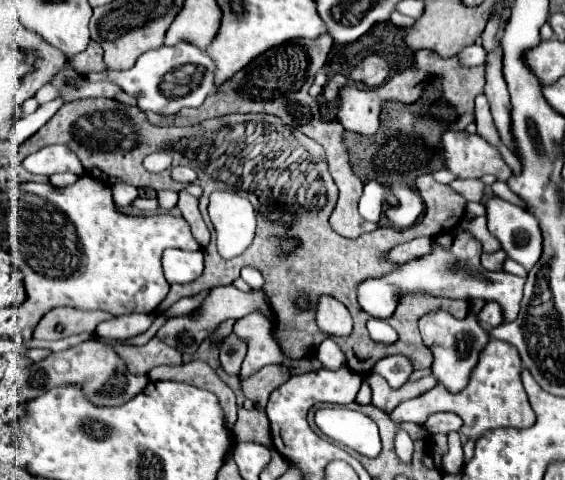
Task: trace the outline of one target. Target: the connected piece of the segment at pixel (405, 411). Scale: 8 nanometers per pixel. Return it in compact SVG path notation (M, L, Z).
M506 341L488 343L482 349L476 367L472 369L472 377L470 377L466 389L452 395L445 390L441 383L437 383L434 389L430 389L430 393L424 393L416 399L402 401L388 415L398 425L406 423L406 421L422 425L430 413L452 411L458 417L462 417L462 421L464 421L462 433L470 439L478 439L484 431L496 429L496 427L516 427L516 429L532 427L536 417L534 417L534 411L530 409L526 391L522 387L520 371L522 371L522 361L520 361L520 355L516 353L514 345L508 345Z

